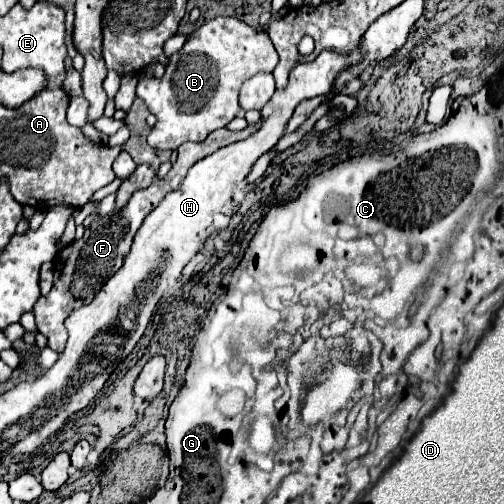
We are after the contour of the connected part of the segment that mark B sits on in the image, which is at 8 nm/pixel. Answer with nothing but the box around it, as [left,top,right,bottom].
[137,18,277,150]

